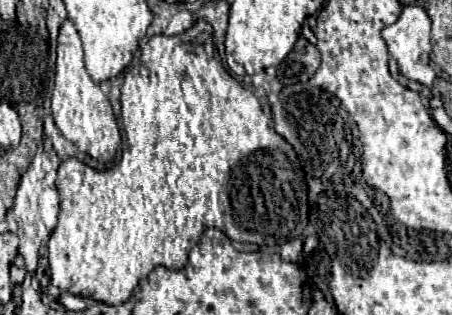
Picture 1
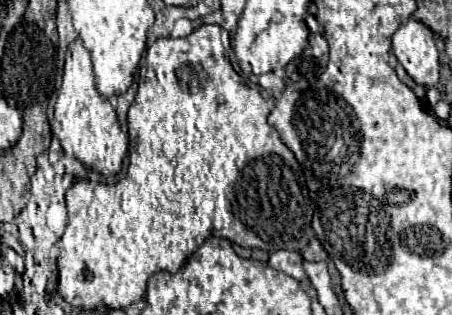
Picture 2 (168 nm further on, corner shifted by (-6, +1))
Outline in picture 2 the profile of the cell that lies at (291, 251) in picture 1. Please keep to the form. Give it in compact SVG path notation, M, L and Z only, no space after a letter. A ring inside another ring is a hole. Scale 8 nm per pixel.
M275 251L269 257L269 265L295 277L295 279L305 279L305 271L303 271L303 257L299 251Z

